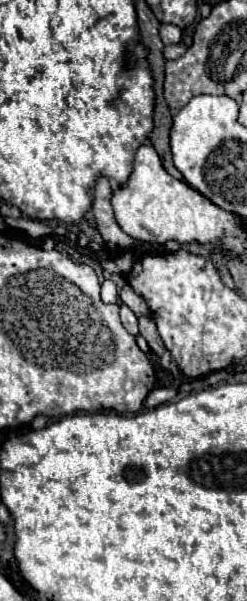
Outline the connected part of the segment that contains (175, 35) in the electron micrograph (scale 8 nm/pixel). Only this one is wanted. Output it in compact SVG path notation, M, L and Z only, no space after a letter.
M162 24L160 26L160 38L162 38L164 44L170 44L170 42L178 44L180 36L182 36L182 32L180 32L178 26L172 26L172 24Z

